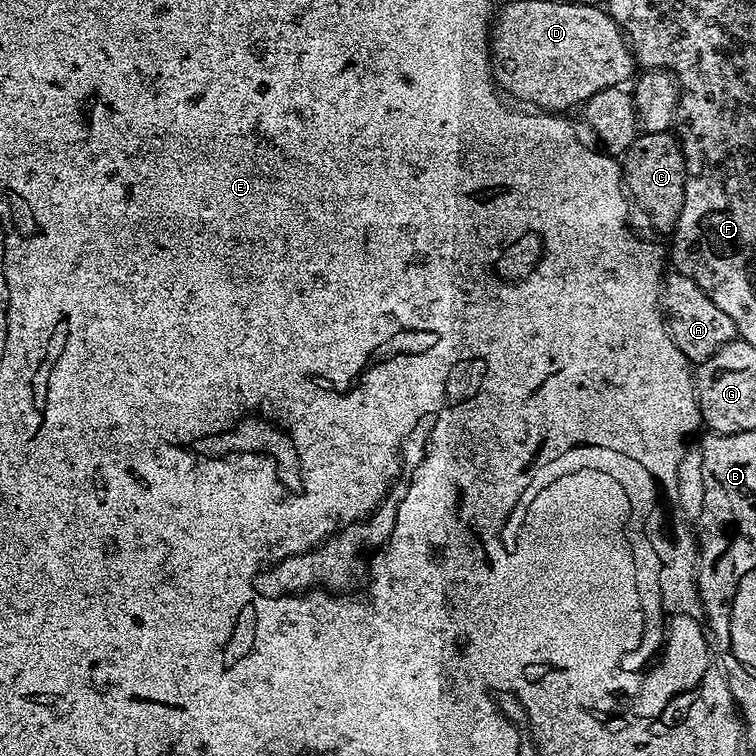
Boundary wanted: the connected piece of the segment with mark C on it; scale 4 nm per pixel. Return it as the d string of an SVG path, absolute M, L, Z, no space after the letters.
M641 131L634 143L622 153L622 179L629 197L644 207L649 222L658 231L665 234L676 231L682 202L686 202L688 167L679 139L671 131Z

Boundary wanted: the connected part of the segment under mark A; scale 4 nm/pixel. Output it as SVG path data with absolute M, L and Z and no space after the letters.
M672 270L667 273L660 293L660 306L674 346L686 354L693 366L706 362L706 358L722 350L722 346L737 339L736 327L734 322L730 322L729 316L720 307L714 306L704 291L681 272Z

